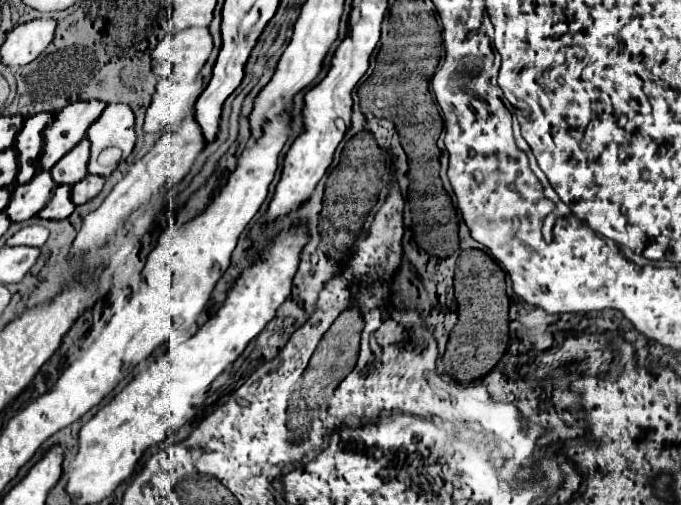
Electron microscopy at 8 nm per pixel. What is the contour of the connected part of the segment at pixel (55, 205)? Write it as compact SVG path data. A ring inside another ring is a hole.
M56 186L48 204L38 212L40 218L46 220L62 220L74 212L74 204L70 204L70 186Z

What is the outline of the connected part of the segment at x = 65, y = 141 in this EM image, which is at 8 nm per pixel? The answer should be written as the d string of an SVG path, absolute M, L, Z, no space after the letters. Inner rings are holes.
M90 100L68 104L60 112L56 112L52 122L44 130L44 146L34 166L40 172L50 170L68 150L72 150L86 136L86 126L90 126L90 122L94 122L94 118L98 118L104 108L104 102Z

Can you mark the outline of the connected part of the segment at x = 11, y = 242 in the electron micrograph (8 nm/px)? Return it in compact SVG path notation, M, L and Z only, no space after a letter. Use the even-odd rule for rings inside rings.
M24 226L14 236L6 240L8 246L36 246L40 248L48 240L48 230L44 226Z

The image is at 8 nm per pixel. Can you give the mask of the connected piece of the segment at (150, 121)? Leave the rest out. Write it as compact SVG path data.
M162 78L156 84L156 92L146 110L144 132L158 132L166 126L178 126L190 110L194 110L194 102L208 86L206 78L198 78L192 84L178 84L174 80Z

